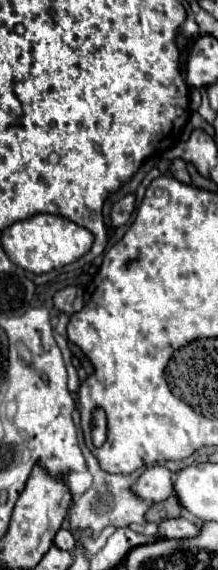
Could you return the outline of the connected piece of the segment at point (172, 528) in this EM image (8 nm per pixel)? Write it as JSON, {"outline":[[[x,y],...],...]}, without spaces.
{"outline":[[[176,517],[176,519],[166,519],[158,523],[158,535],[160,537],[174,537],[174,539],[188,539],[198,535],[198,525],[184,519],[184,517]]]}

